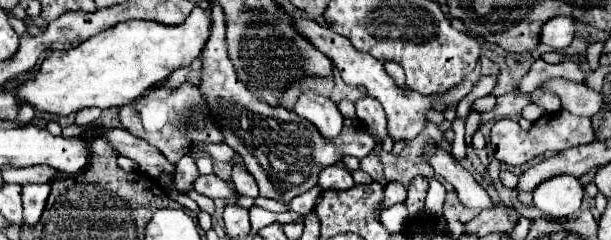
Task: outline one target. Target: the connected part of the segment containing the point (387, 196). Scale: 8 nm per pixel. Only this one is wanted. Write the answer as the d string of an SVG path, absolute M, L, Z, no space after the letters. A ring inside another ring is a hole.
M398 182L386 184L386 186L384 186L384 200L382 200L382 204L380 204L380 210L376 210L374 214L380 216L382 210L386 210L386 208L398 204L398 202L404 202L404 200L406 200L406 188L404 188L402 184L398 184Z

